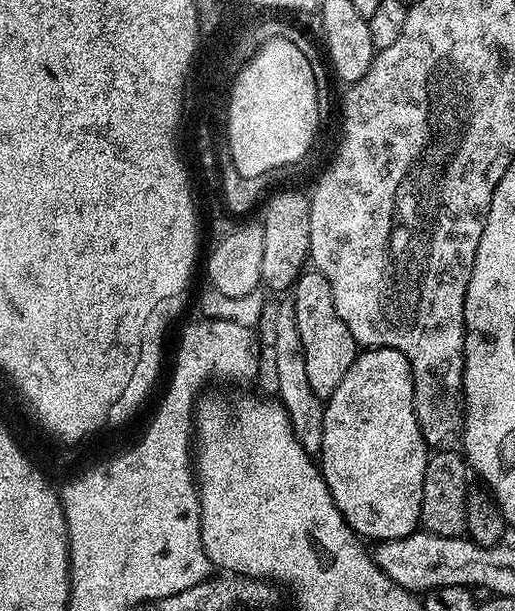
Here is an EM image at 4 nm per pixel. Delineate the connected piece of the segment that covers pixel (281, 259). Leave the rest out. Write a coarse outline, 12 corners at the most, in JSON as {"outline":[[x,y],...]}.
{"outline":[[310,197],[265,200],[265,290],[289,290],[310,254]]}

